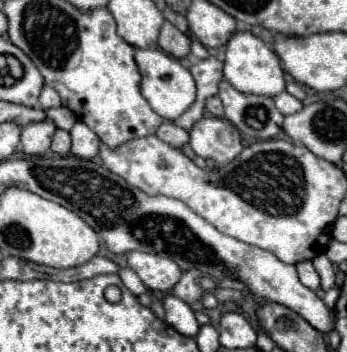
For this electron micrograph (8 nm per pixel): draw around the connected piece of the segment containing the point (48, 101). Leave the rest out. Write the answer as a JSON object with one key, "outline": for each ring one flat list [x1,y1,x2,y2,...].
{"outline":[[45,87,41,91,41,97,39,97,39,103,43,109,51,109,51,107,61,107,61,101,59,101,59,95,55,89,51,87]]}

